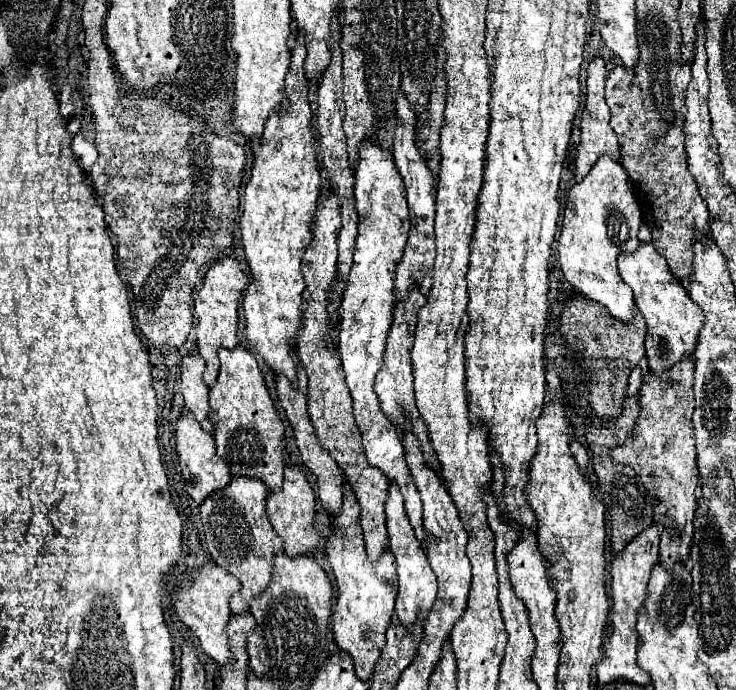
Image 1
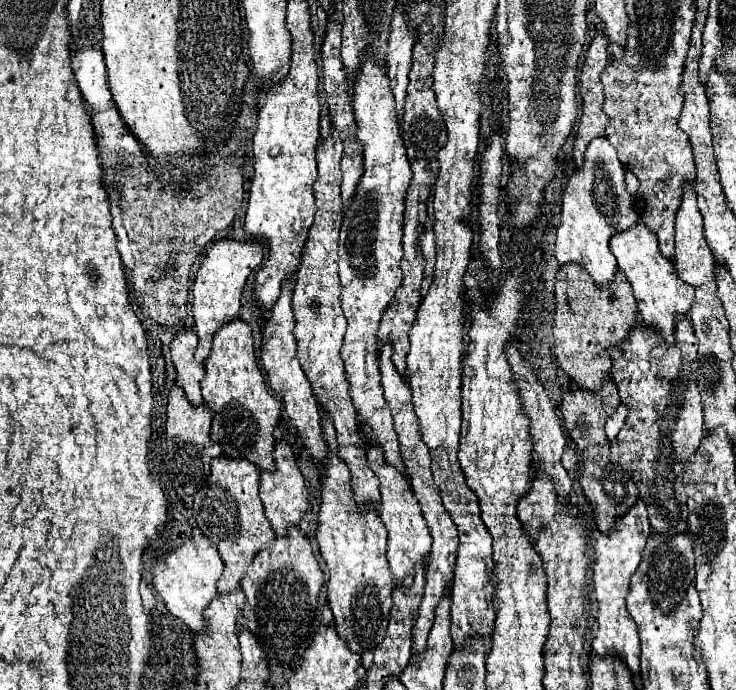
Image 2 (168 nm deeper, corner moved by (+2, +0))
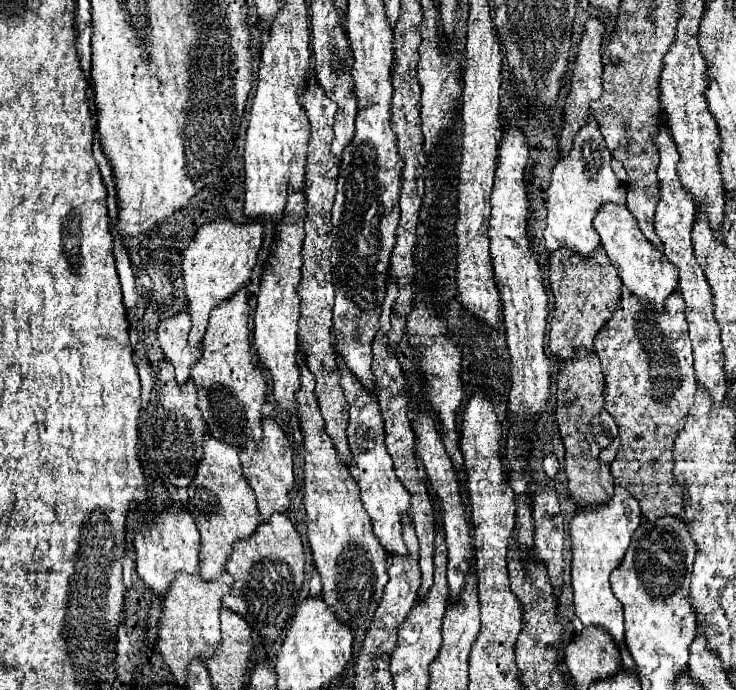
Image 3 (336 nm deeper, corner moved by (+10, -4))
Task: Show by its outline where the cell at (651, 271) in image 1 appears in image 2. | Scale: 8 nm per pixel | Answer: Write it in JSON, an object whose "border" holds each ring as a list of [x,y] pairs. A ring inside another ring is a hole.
{"border":[[[636,221],[628,231],[620,231],[620,235],[614,235],[610,241],[610,249],[612,249],[614,257],[618,259],[618,267],[624,271],[626,279],[630,281],[630,285],[634,289],[638,311],[640,311],[644,323],[654,327],[666,339],[666,343],[672,345],[676,315],[678,313],[684,315],[692,307],[692,299],[694,299],[692,285],[684,283],[678,277],[674,263],[670,259],[664,259],[664,255],[660,255],[658,239],[644,225],[644,221]]]}

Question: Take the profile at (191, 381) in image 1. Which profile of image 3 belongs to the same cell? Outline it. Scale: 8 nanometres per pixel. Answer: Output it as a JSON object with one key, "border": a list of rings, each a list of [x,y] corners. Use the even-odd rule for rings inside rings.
{"border":[[[184,311],[176,317],[170,317],[158,325],[158,343],[166,355],[166,359],[176,369],[178,385],[186,385],[190,379],[190,371],[200,359],[202,351],[188,347],[188,331],[190,331],[190,315]]]}

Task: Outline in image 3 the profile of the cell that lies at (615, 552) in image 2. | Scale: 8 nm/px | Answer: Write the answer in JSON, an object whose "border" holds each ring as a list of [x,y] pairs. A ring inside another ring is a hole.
{"border":[[[616,487],[614,497],[610,499],[610,503],[594,507],[594,509],[580,509],[576,513],[576,517],[570,521],[570,537],[572,537],[572,589],[574,589],[574,607],[576,607],[576,615],[580,617],[580,621],[586,627],[600,627],[604,629],[612,641],[616,643],[616,647],[624,645],[624,623],[622,623],[622,607],[620,601],[614,597],[612,589],[610,589],[610,573],[620,567],[626,549],[630,545],[632,533],[638,529],[640,525],[640,507],[636,503],[636,499],[624,491],[622,487]]]}

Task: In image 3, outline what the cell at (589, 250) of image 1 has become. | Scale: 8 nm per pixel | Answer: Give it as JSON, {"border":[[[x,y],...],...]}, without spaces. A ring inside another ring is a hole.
{"border":[[[590,115],[590,123],[584,125],[576,139],[574,147],[568,157],[560,159],[554,165],[552,181],[548,187],[548,225],[544,229],[546,249],[552,253],[560,247],[580,255],[580,257],[592,257],[594,251],[600,247],[600,239],[596,235],[596,229],[592,227],[594,217],[606,203],[624,205],[626,203],[626,191],[616,179],[612,171],[612,155],[604,143],[604,137],[600,135],[594,117]]]}

